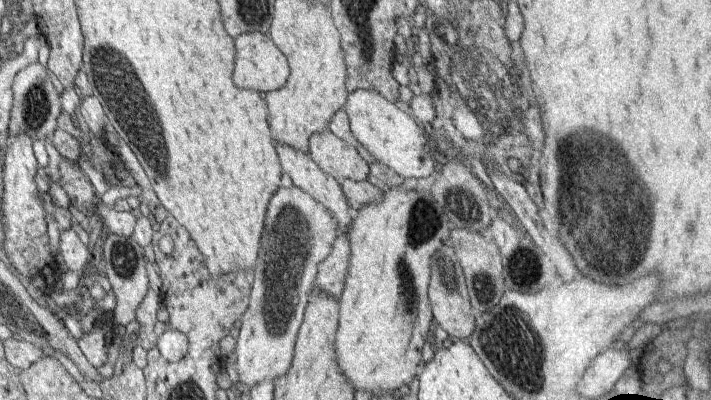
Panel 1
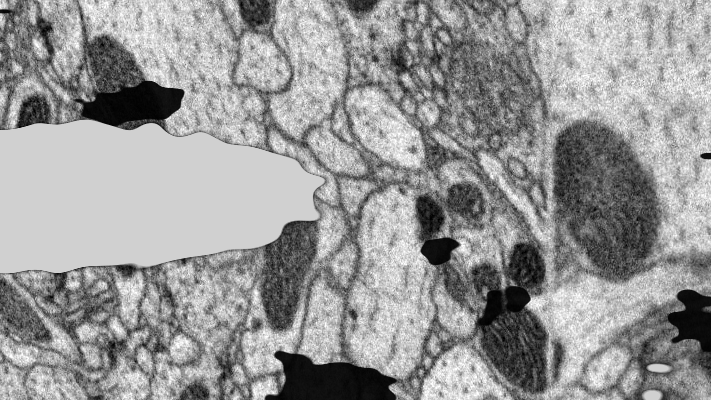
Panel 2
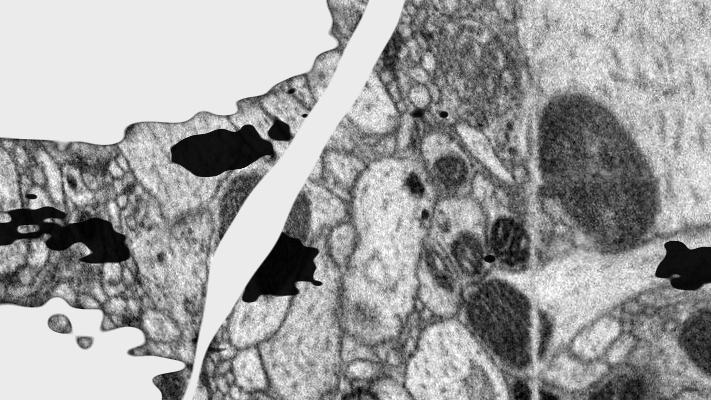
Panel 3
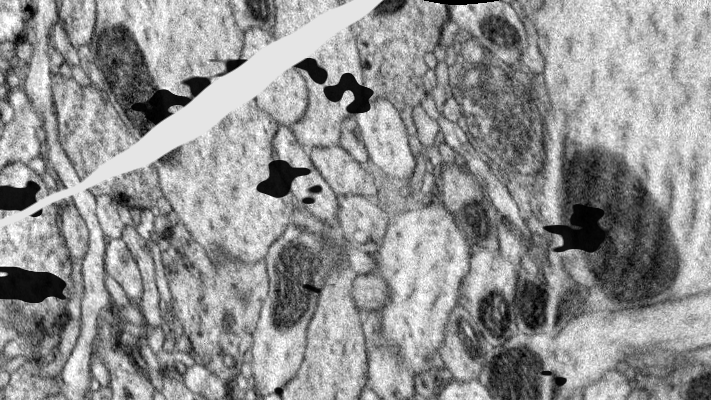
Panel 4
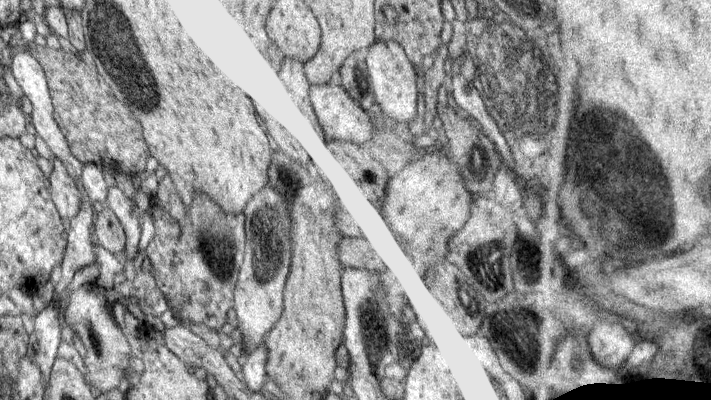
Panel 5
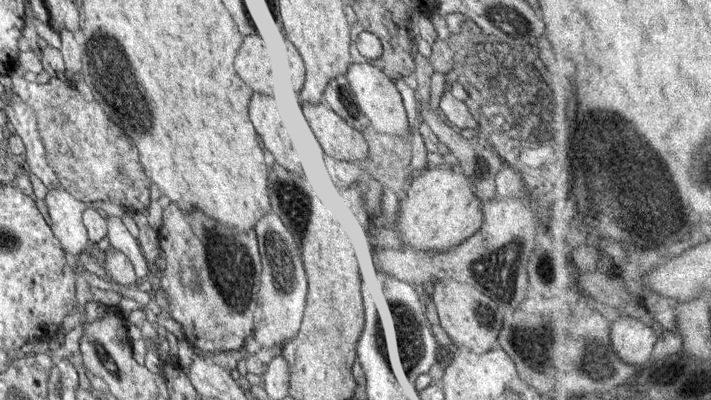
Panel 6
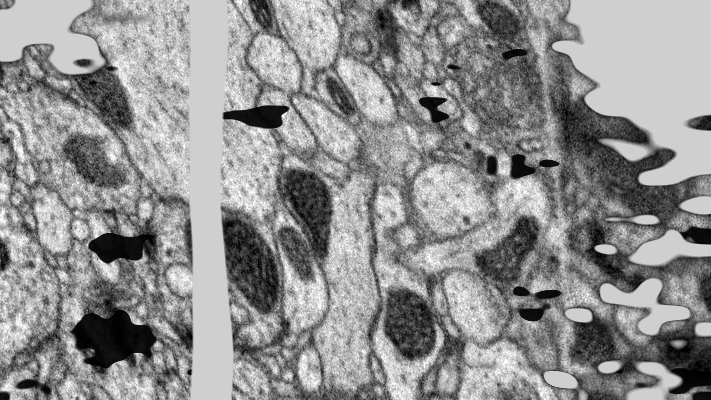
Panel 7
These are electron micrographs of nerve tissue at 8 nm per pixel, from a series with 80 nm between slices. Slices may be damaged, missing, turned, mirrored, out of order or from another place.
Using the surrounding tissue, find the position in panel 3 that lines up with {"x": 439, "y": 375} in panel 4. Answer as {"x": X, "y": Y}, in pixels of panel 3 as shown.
{"x": 420, "y": 317}

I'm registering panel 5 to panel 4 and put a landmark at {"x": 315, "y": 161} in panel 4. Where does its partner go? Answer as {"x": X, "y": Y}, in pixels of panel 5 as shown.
{"x": 313, "y": 104}

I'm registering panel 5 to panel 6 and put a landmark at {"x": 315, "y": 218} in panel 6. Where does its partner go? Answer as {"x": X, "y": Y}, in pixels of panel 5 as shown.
{"x": 308, "y": 200}

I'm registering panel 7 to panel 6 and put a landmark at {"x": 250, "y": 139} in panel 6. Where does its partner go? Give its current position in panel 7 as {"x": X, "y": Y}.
{"x": 263, "y": 134}

